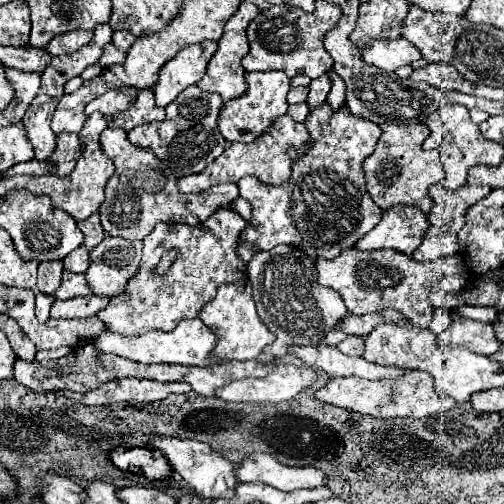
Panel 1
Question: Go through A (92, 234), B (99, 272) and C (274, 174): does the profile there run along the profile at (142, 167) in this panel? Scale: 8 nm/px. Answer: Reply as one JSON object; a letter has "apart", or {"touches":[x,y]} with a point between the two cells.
{"A":{"touches":[100,222]},"B":{"touches":[123,237]},"C":{"touches":[202,190]}}

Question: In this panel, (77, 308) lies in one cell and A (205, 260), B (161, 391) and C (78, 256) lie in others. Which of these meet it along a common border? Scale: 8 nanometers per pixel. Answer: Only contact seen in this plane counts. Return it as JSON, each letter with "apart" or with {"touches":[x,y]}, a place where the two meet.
{"A":{"touches":[103,308]},"B":"apart","C":"apart"}

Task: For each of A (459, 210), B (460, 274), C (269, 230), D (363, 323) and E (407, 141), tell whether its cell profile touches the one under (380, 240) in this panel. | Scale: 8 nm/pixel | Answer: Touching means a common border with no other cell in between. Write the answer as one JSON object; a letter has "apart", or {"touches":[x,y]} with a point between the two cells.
{"A":{"touches":[422,236]},"B":{"touches":[383,248]},"C":{"touches":[369,230]},"D":"apart","E":{"touches":[407,206]}}

